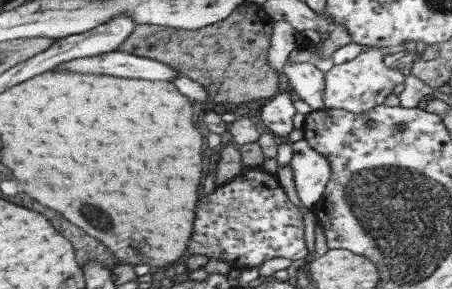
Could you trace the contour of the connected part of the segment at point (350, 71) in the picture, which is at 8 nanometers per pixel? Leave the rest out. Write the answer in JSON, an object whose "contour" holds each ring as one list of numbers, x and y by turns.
{"contour":[[398,46,384,48,364,48,358,56,342,64,332,65,324,75,324,94,322,100,326,109,344,109,352,113,364,113,383,101,392,93,393,85,401,81,399,75,392,75,382,64,382,57,399,52]]}

